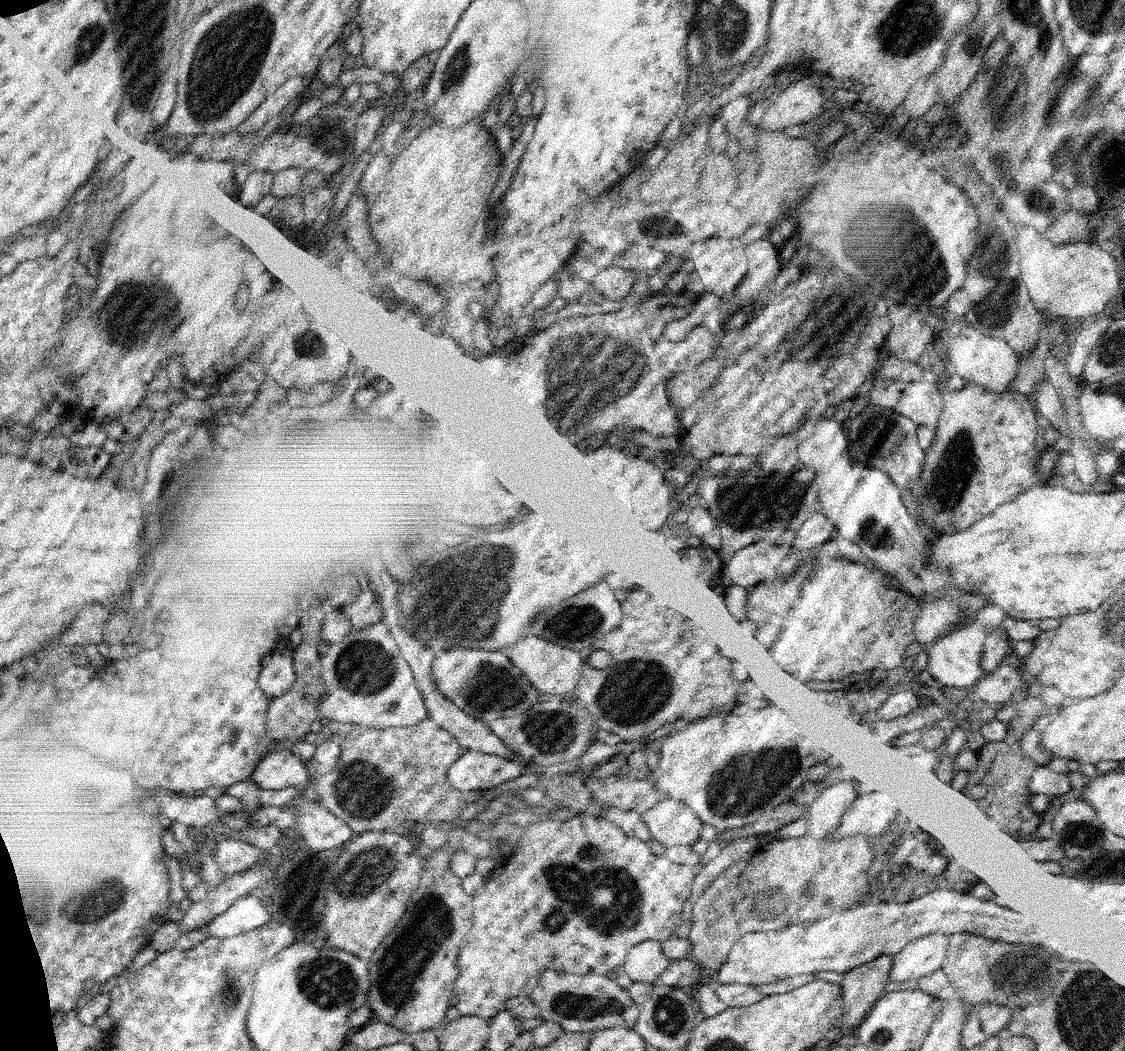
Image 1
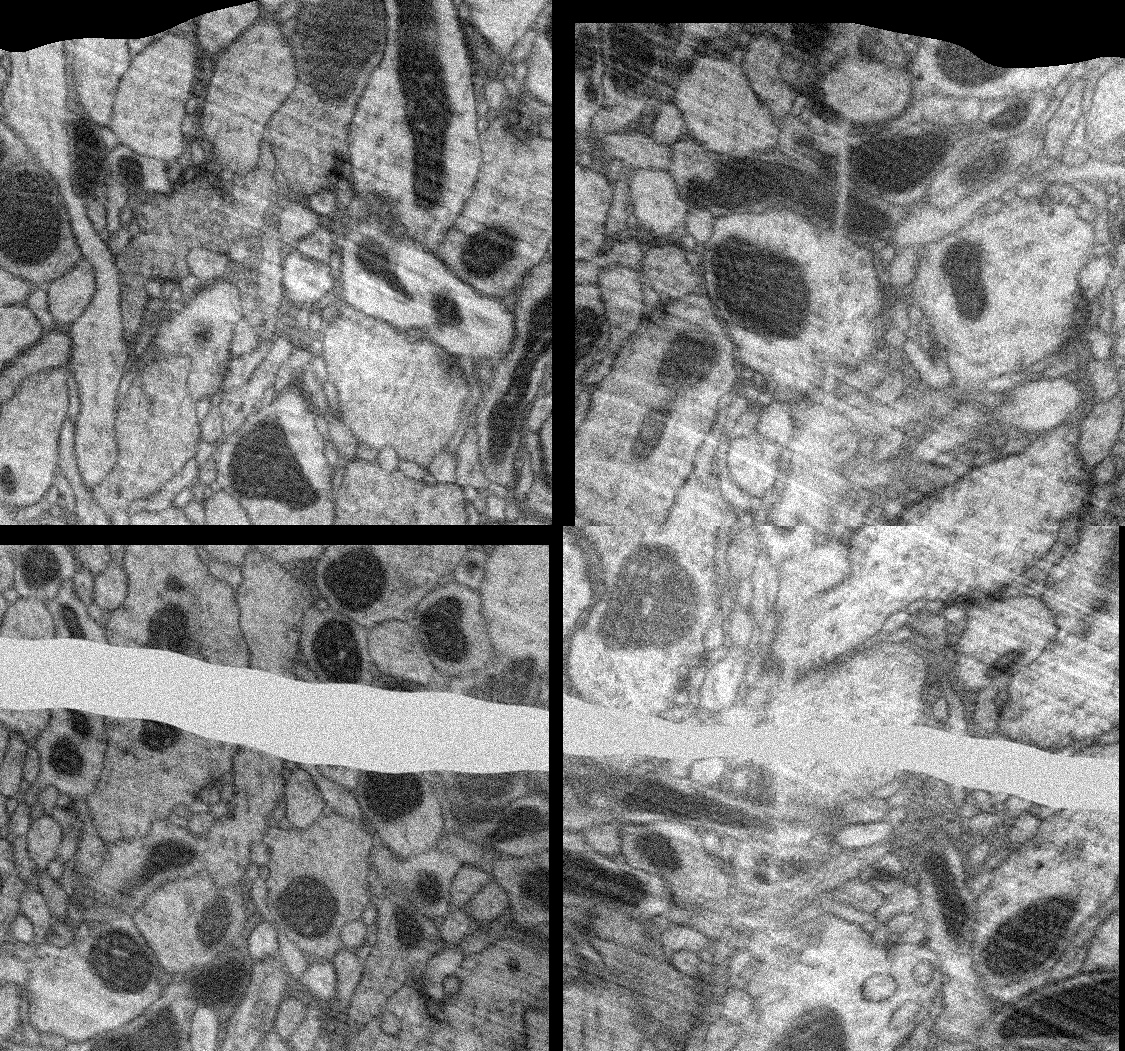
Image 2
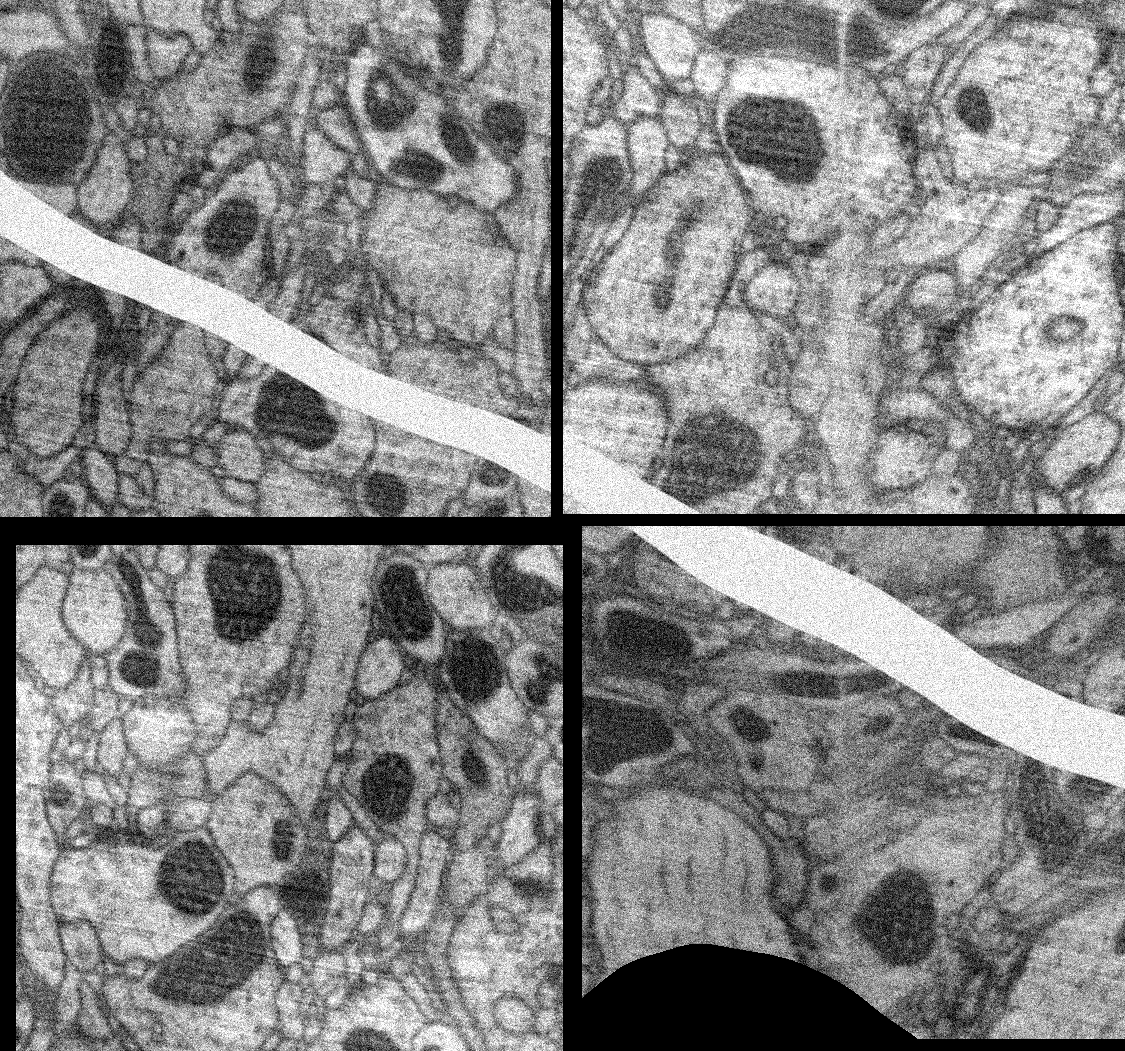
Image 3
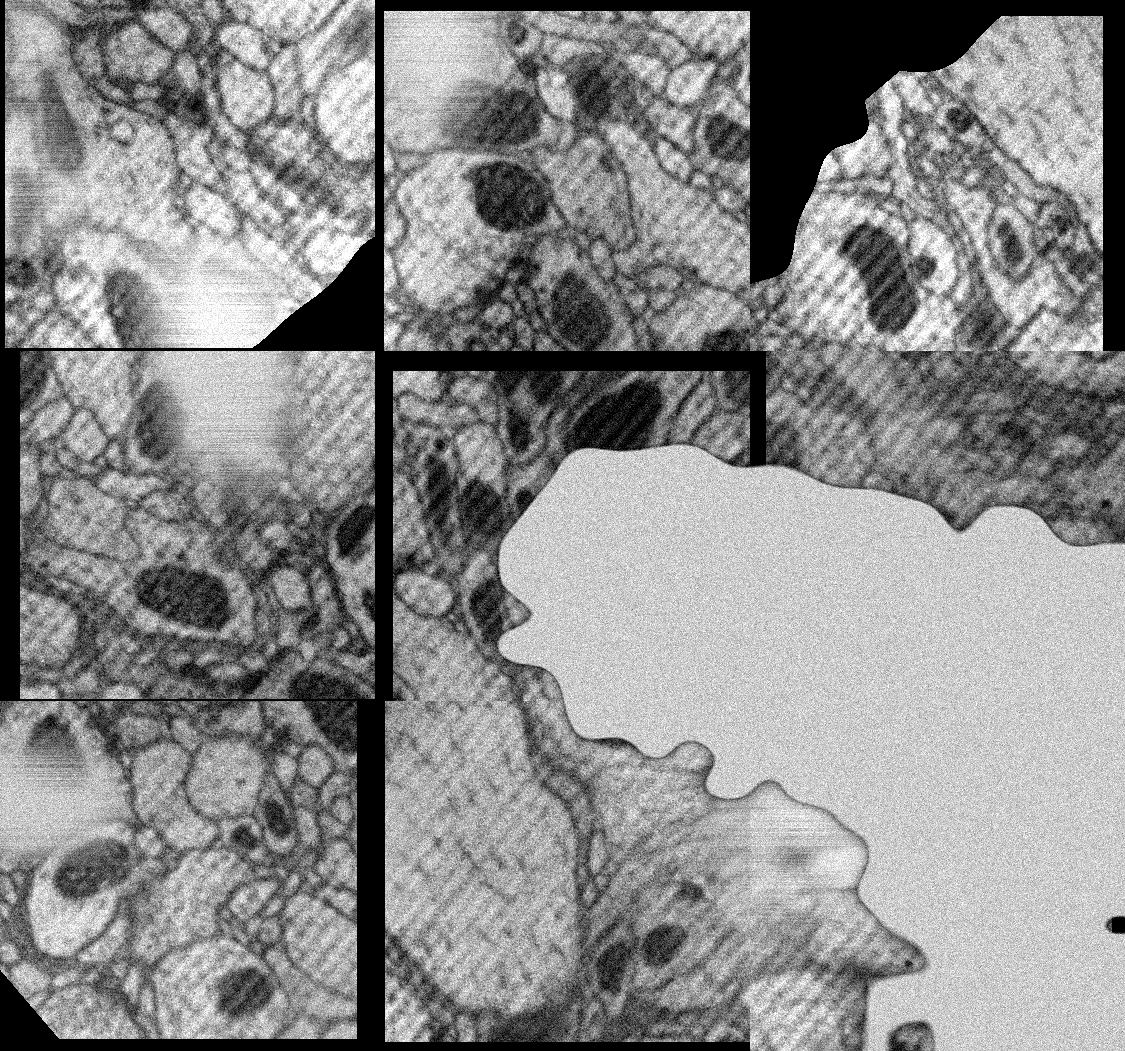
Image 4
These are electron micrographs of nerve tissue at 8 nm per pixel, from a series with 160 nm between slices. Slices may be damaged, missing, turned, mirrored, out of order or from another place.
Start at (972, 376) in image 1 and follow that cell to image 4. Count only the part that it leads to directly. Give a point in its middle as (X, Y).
(246, 97)

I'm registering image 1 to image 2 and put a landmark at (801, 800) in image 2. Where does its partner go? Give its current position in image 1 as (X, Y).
(396, 253)

